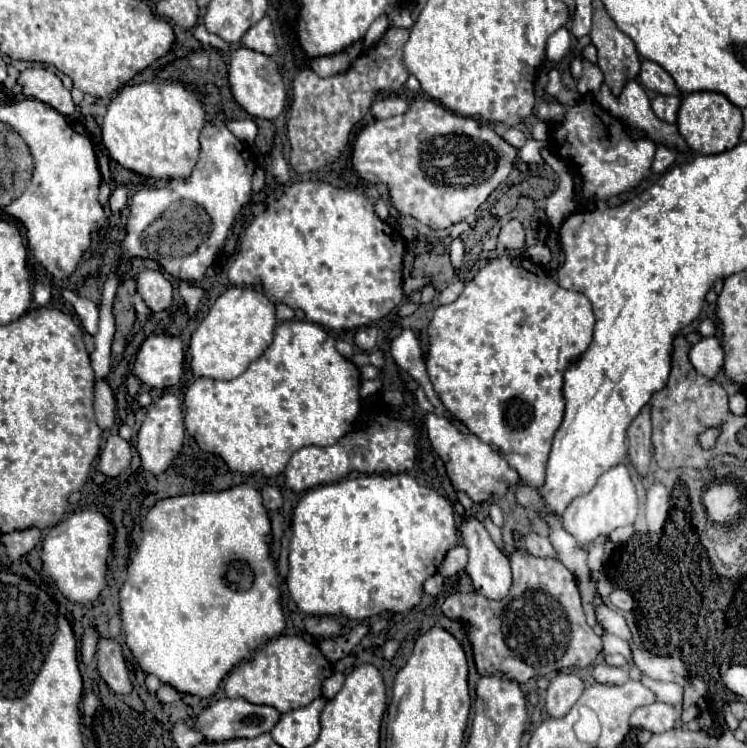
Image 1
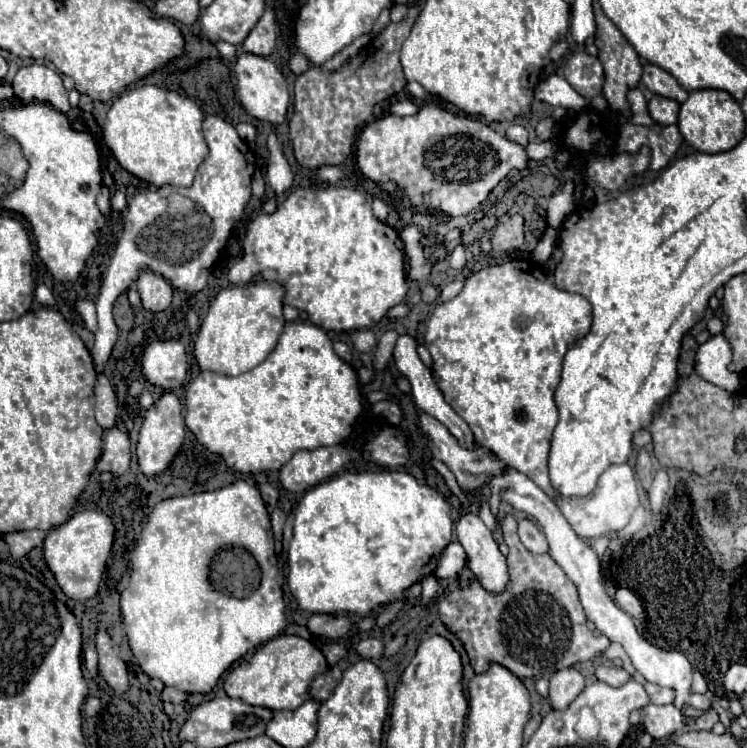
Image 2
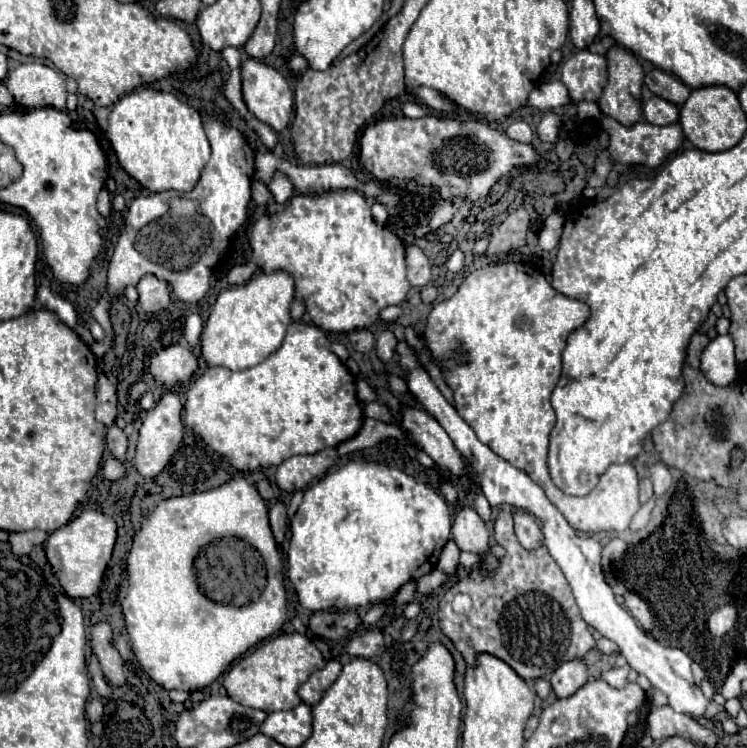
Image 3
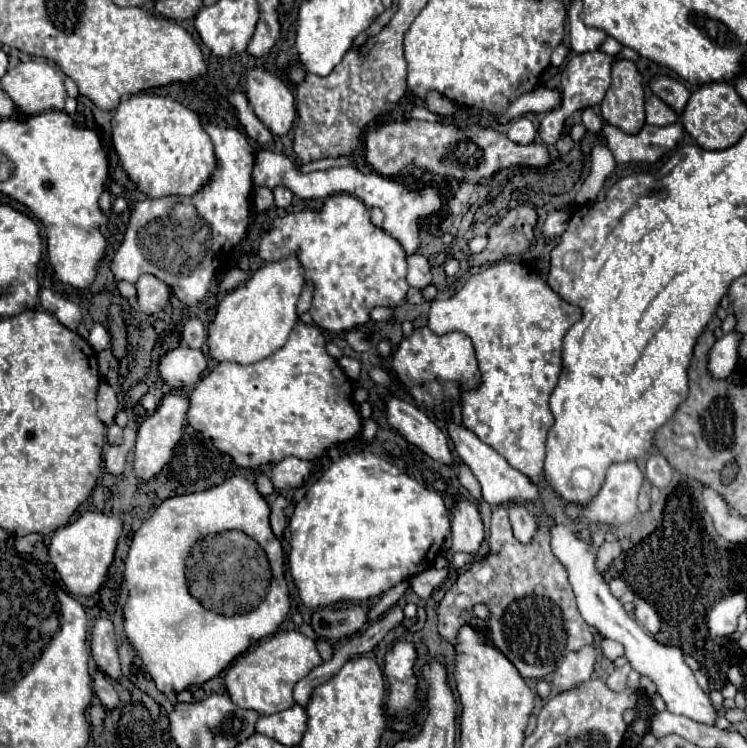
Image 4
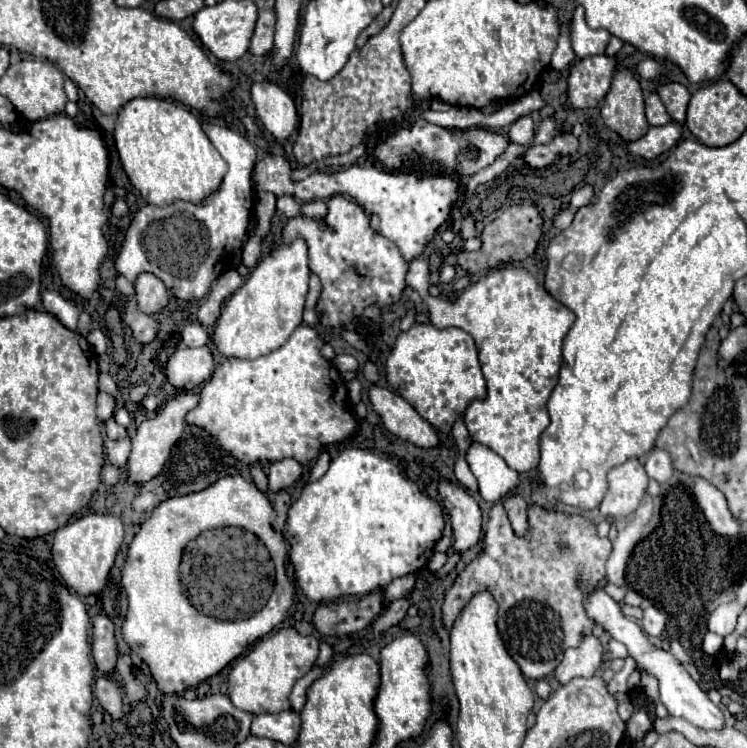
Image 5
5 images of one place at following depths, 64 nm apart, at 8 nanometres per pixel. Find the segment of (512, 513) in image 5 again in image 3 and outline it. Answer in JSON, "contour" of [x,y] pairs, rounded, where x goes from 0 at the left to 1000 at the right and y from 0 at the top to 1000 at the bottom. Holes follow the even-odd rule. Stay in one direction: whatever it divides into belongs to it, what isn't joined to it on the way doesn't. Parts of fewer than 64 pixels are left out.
{"contour":[[[693,682],[688,687],[688,706],[691,706],[691,717],[693,725],[707,733],[707,735],[718,735],[723,730],[728,730],[728,714],[723,709],[723,701],[718,698],[715,690],[710,690],[707,684]]]}

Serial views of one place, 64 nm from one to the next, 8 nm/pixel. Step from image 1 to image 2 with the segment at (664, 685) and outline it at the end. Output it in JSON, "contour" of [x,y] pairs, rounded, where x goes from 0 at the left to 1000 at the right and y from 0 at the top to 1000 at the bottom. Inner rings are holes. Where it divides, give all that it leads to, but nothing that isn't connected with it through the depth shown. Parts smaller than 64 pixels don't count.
{"contour":[[[865,912],[862,920],[865,920],[865,925],[876,941],[900,941],[902,939],[902,922],[900,920],[889,920],[889,917],[870,914],[870,912]]]}

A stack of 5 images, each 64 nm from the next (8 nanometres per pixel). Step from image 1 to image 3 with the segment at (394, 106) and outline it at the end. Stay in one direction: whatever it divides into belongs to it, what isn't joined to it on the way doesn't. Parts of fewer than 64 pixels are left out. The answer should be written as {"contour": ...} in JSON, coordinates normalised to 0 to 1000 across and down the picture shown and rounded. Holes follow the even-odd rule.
{"contour":[[[544,136],[538,139],[538,152],[546,158],[562,158],[562,155],[570,155],[570,144],[565,144],[557,136]]]}

